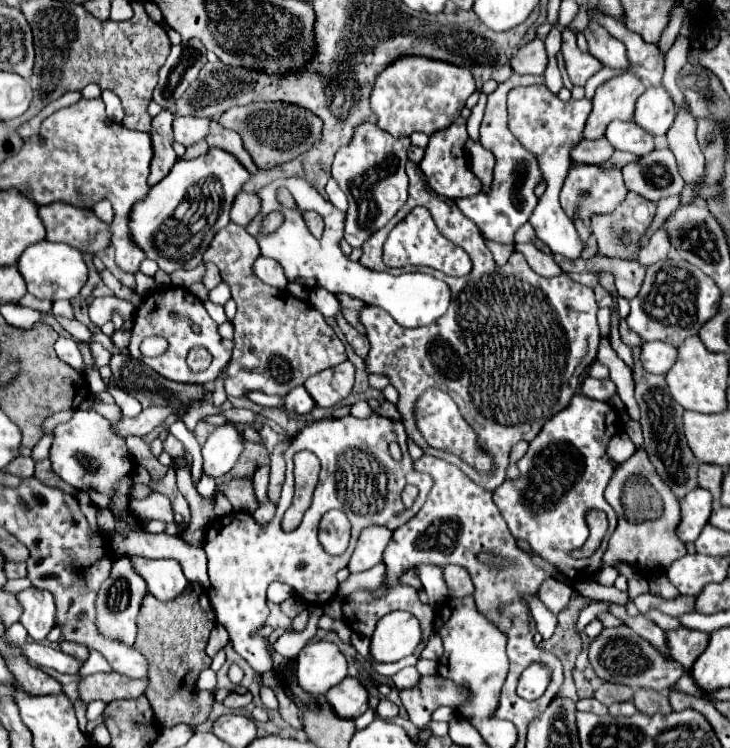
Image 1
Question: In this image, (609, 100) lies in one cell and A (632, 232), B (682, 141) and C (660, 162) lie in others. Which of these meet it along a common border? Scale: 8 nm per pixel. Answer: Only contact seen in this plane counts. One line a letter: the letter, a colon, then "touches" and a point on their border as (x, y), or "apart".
A: apart
B: apart
C: apart

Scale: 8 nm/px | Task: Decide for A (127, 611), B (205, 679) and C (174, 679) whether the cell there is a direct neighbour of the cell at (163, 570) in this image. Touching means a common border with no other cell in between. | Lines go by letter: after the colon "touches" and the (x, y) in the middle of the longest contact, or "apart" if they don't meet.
A: touches (138, 573)
B: apart
C: touches (168, 601)

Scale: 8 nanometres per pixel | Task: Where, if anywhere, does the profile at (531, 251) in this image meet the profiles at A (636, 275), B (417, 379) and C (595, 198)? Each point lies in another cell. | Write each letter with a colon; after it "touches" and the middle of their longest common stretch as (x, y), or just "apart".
A: touches (557, 264)
B: touches (532, 268)
C: apart

